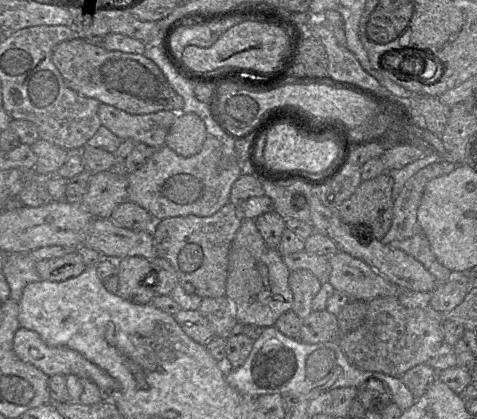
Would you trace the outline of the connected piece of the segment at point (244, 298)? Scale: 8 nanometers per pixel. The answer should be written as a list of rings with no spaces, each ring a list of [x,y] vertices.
[[[243,218],[230,248],[226,283],[226,296],[234,306],[238,322],[263,328],[275,326],[279,317],[293,306],[290,273],[277,249],[270,249],[266,245],[255,221]]]

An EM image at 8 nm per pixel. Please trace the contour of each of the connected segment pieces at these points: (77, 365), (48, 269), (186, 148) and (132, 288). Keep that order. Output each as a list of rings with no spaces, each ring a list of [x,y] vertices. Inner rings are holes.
[[[20,327],[13,339],[13,350],[17,357],[25,363],[31,364],[41,370],[46,375],[76,375],[80,379],[87,378],[93,381],[106,399],[112,401],[112,395],[119,390],[119,383],[105,370],[87,360],[81,353],[68,347],[54,347],[47,345],[41,337],[34,331]]]
[[[72,250],[62,257],[44,259],[36,262],[36,270],[41,280],[48,281],[59,282],[77,277],[86,268],[87,266],[78,250]]]
[[[180,112],[171,125],[165,145],[183,157],[197,154],[207,137],[203,120],[195,113]]]
[[[140,256],[125,257],[117,262],[118,295],[134,304],[148,304],[157,295],[148,286],[148,276],[153,274],[152,262]]]

